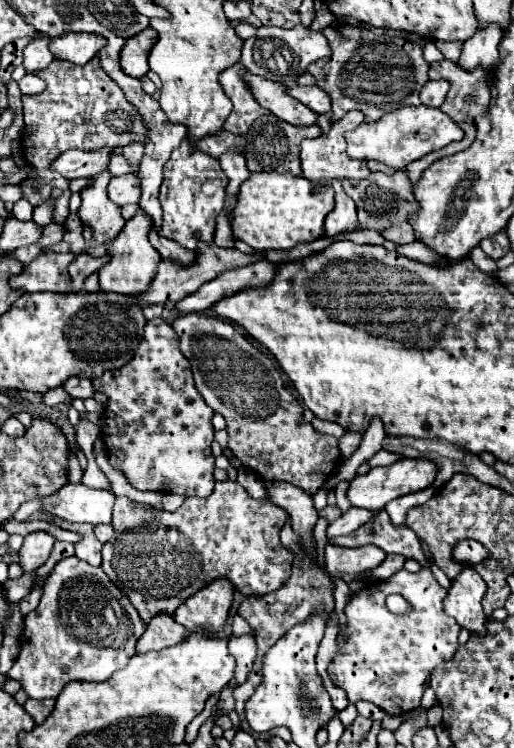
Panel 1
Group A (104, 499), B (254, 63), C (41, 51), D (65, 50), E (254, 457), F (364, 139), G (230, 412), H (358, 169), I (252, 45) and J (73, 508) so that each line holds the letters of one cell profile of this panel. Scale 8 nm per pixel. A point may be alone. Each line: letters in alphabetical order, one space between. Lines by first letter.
A J
B I
C
D
E G
F
H

